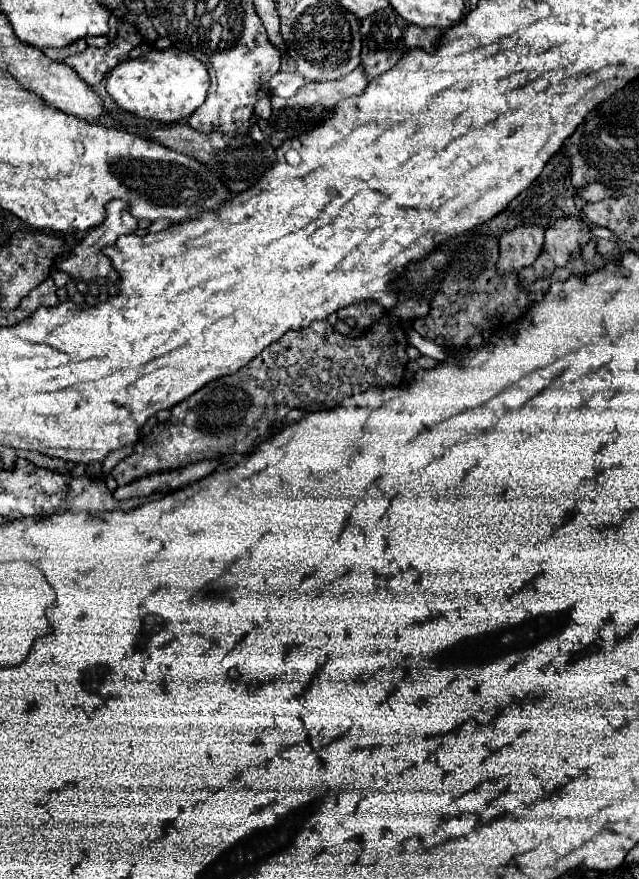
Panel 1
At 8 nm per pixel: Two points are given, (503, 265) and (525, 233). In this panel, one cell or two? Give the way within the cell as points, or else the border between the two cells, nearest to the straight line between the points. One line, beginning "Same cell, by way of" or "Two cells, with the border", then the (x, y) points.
Same cell, by way of (516, 248)

